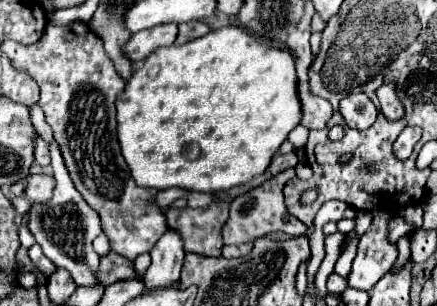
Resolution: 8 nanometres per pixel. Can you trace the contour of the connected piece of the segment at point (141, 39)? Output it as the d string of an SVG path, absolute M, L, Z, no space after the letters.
M174 22L136 32L130 38L130 42L124 46L124 52L130 60L140 62L148 54L152 54L152 50L162 48L162 46L172 46L176 40L176 34L178 34L178 24L174 24Z

